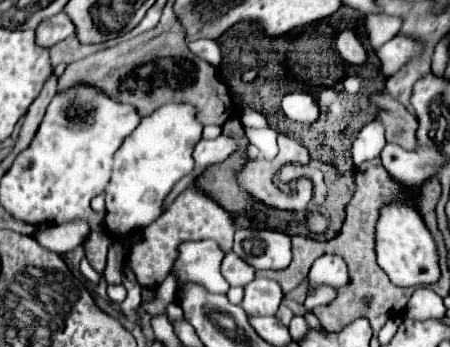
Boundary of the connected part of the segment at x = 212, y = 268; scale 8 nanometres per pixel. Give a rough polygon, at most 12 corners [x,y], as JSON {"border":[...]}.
{"border":[[214,240],[182,242],[172,274],[212,294],[230,286],[220,274],[224,252]]}

